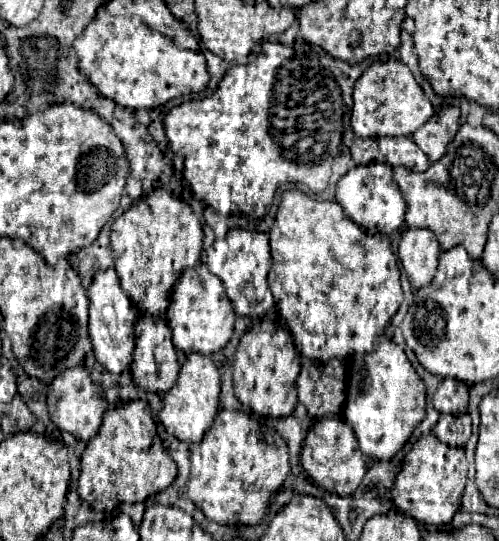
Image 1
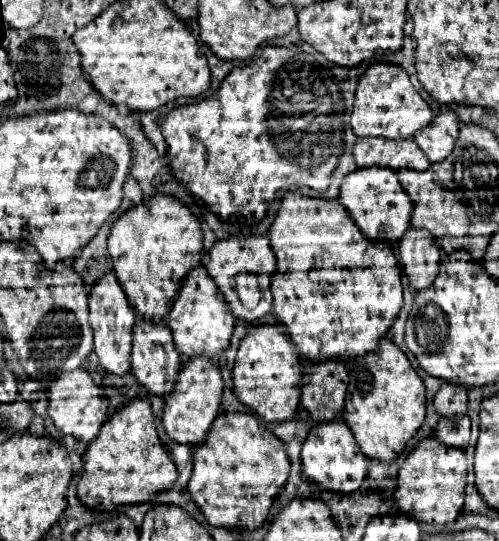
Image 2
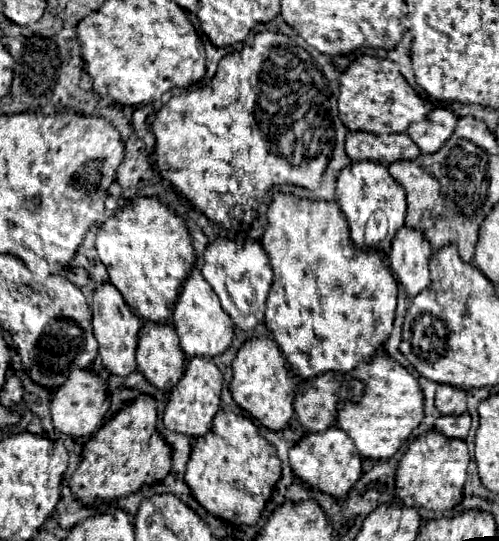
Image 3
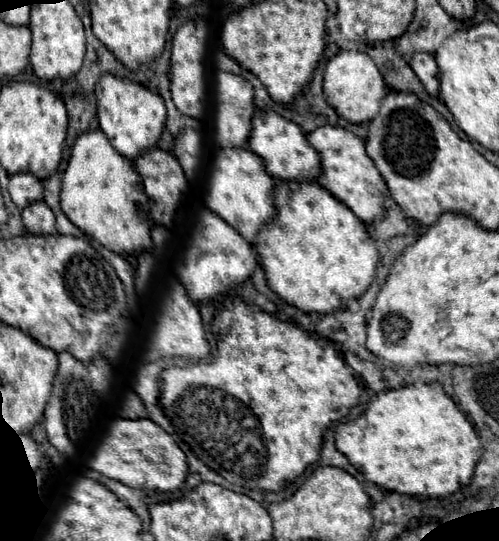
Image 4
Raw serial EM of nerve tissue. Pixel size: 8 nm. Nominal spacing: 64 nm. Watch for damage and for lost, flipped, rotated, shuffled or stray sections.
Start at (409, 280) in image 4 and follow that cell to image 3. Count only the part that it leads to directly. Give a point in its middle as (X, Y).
(30, 188)

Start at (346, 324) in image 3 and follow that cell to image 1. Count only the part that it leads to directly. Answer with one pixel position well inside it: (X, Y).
(338, 288)

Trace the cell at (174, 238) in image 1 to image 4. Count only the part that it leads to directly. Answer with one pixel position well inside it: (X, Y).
(317, 259)

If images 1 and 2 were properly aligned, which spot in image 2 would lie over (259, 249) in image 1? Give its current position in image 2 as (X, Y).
(259, 249)

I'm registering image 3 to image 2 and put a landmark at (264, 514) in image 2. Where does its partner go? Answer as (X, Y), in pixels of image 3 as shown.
(257, 508)

